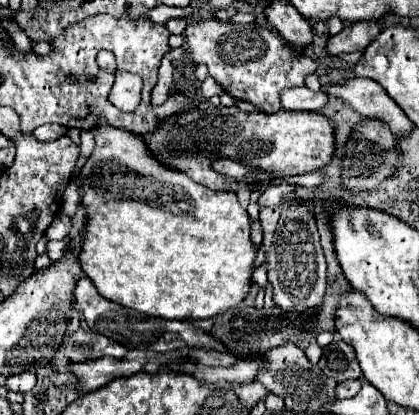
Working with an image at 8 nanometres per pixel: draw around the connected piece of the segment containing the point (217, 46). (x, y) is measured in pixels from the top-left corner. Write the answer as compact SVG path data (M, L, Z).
M220 20L190 22L186 28L186 52L196 64L206 64L210 76L218 80L226 94L256 104L262 112L274 114L278 110L278 94L284 88L304 86L308 74L318 70L318 62L294 52L284 40L256 24L230 24Z

